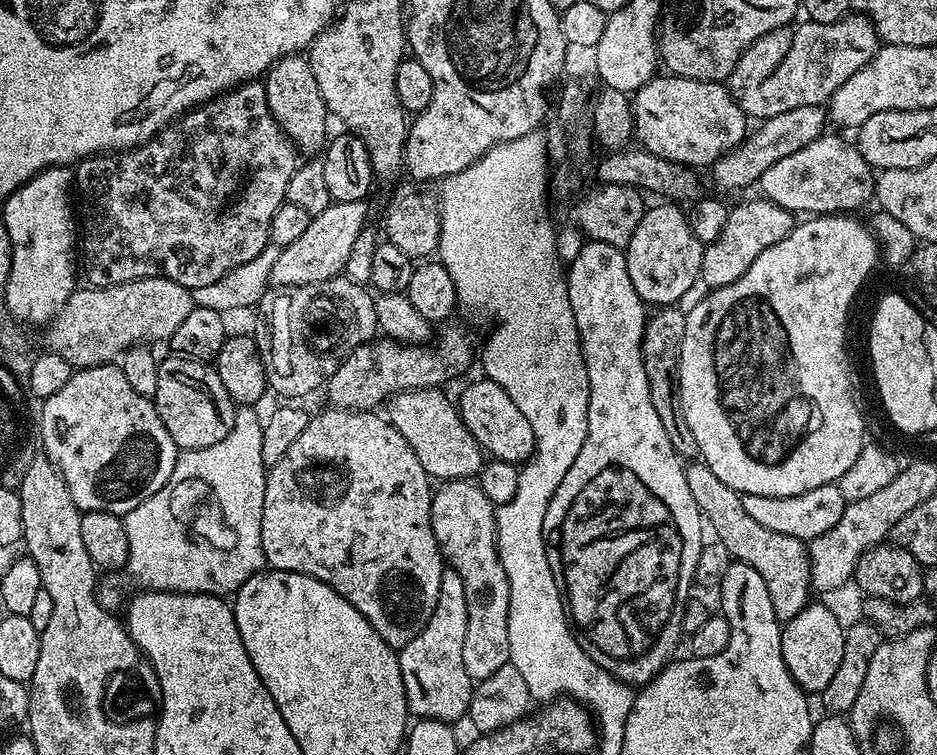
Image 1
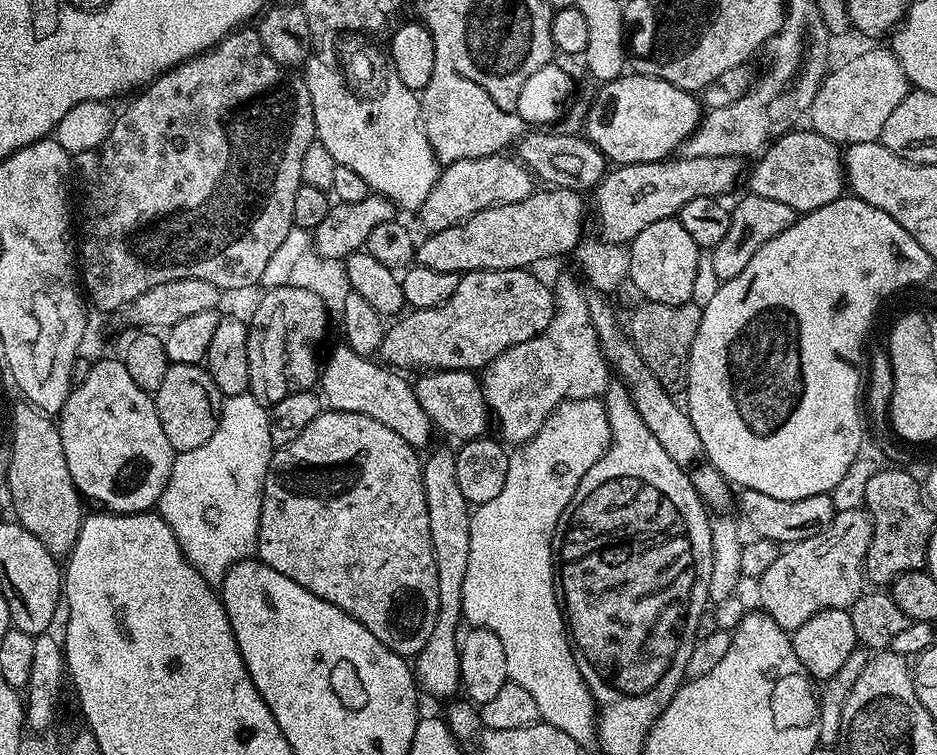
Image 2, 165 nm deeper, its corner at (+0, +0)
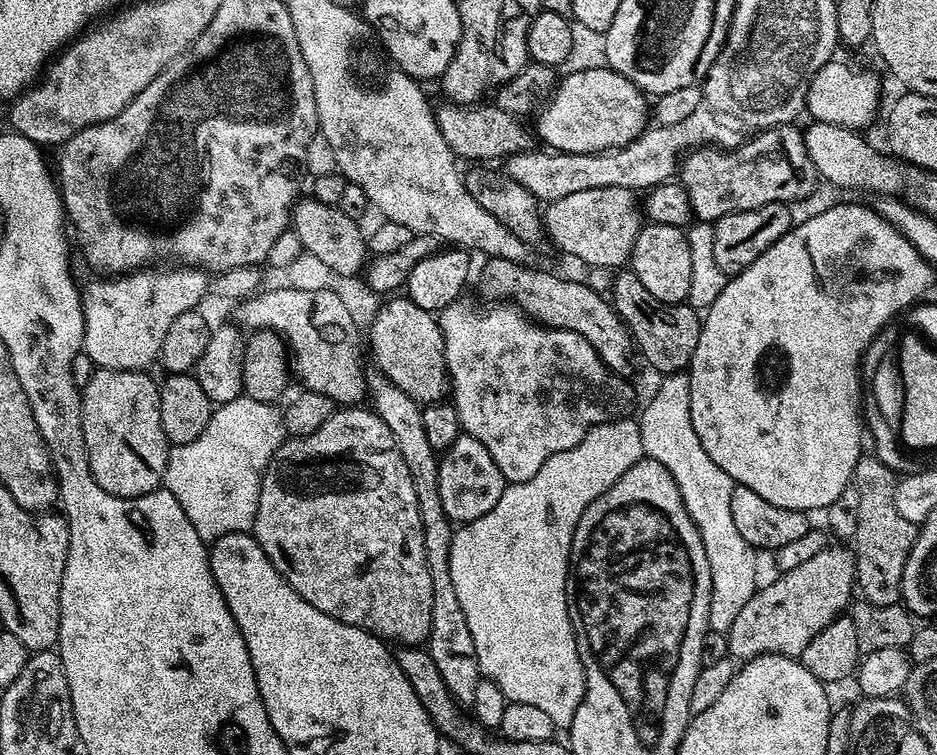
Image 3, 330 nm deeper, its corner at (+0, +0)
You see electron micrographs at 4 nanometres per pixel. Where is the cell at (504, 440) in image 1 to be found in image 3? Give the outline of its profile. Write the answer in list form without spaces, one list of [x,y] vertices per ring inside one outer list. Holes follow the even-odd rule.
[[[396,298],[381,303],[377,316],[366,329],[368,344],[372,347],[371,363],[379,366],[394,386],[406,390],[420,405],[441,403],[449,395],[450,381],[440,321],[433,313],[422,310],[422,306],[414,306],[412,300],[392,299]]]

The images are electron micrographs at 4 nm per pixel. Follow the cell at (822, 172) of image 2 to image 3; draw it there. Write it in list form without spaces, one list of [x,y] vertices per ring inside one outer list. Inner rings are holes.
[[[795,123],[783,124],[777,128],[768,128],[765,132],[758,133],[746,143],[735,150],[705,146],[693,148],[691,152],[683,157],[678,168],[678,180],[683,184],[686,194],[690,198],[693,217],[697,221],[720,220],[726,214],[734,214],[742,210],[758,210],[758,206],[767,204],[795,205],[795,200],[804,200],[816,184],[821,183],[818,170],[814,161],[806,150],[803,131]]]

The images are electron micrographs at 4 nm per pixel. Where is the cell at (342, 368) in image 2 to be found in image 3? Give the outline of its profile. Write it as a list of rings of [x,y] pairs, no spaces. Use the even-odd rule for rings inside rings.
[[[267,289],[237,303],[235,308],[234,320],[241,329],[271,330],[284,337],[291,371],[307,391],[326,394],[337,406],[356,406],[365,399],[362,359],[352,345],[356,326],[338,294],[327,290]]]

